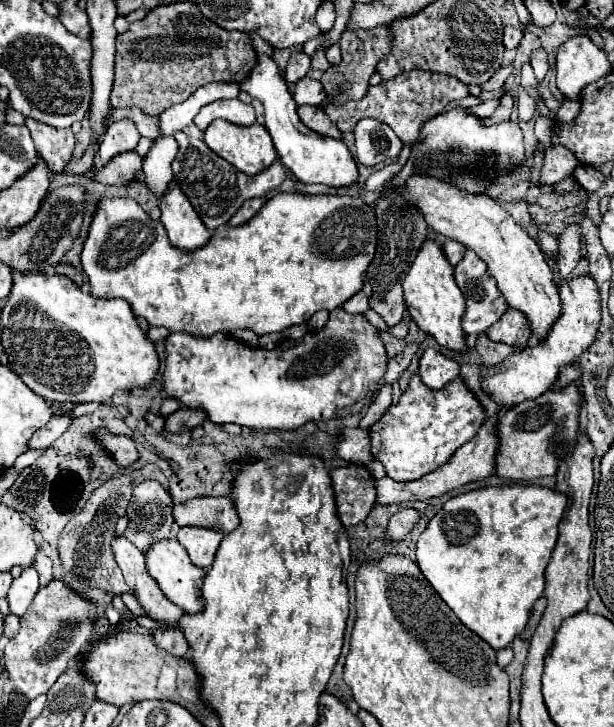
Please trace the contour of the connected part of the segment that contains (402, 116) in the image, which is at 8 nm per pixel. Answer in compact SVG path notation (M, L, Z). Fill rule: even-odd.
M408 71L394 79L382 81L380 85L370 87L368 95L364 95L364 99L360 101L352 101L346 105L326 105L324 111L340 131L352 131L360 119L374 117L382 123L388 123L390 129L400 137L400 141L412 147L416 141L420 141L420 131L428 119L440 115L450 101L466 99L468 95L470 95L468 85L450 75L432 71Z

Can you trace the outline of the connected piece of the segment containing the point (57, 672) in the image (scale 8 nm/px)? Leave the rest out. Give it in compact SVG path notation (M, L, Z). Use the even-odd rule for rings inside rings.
M56 579L36 593L32 607L20 617L20 631L4 647L4 667L14 681L16 691L28 699L46 693L68 665L80 655L94 637L94 623L98 619L98 605L78 595L64 581Z

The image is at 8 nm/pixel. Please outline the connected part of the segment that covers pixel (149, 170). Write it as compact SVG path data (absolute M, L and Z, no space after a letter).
M160 137L154 141L152 149L148 151L148 155L144 157L144 181L146 185L156 193L164 193L168 183L172 181L172 159L176 157L178 145L174 141L174 137Z

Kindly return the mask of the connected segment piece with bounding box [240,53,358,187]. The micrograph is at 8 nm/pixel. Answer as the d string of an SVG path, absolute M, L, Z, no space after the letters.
M258 53L256 65L250 71L248 79L240 83L240 89L262 101L264 111L266 111L266 129L270 131L274 147L276 147L282 163L290 169L290 173L298 181L324 183L330 187L348 187L348 185L356 183L356 179L358 179L356 161L354 161L352 153L348 151L348 147L344 145L344 141L322 137L300 121L300 117L294 109L294 97L288 89L288 83L280 75L278 65L270 55Z

